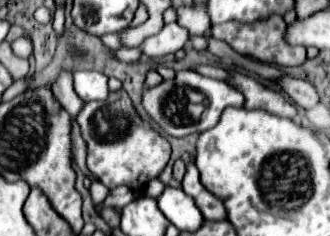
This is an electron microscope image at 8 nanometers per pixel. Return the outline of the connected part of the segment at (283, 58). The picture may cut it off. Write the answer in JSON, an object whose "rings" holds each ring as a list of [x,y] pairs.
{"rings":[[[272,16],[268,20],[260,20],[260,22],[254,22],[254,24],[240,24],[240,26],[236,26],[234,22],[214,24],[212,26],[212,36],[228,42],[238,54],[252,56],[260,62],[268,62],[268,64],[276,64],[276,66],[298,66],[306,60],[306,48],[288,44],[286,30],[288,30],[288,24],[284,22],[284,18],[282,16]]]}

